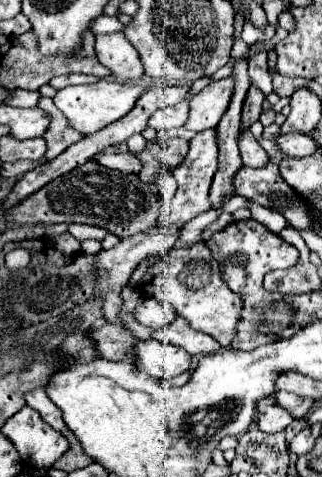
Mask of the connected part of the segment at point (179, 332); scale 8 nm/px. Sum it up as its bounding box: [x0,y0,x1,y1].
[152,317,222,355]

